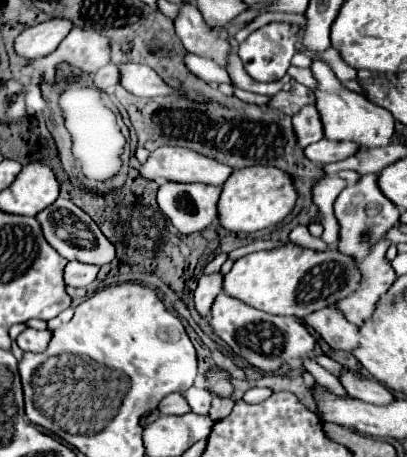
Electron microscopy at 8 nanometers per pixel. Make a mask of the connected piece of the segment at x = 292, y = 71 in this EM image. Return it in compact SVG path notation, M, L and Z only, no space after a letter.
M289 67L289 75L291 75L291 77L293 77L297 83L301 83L301 85L309 87L311 91L315 91L315 79L313 79L313 73L311 73L311 69Z

